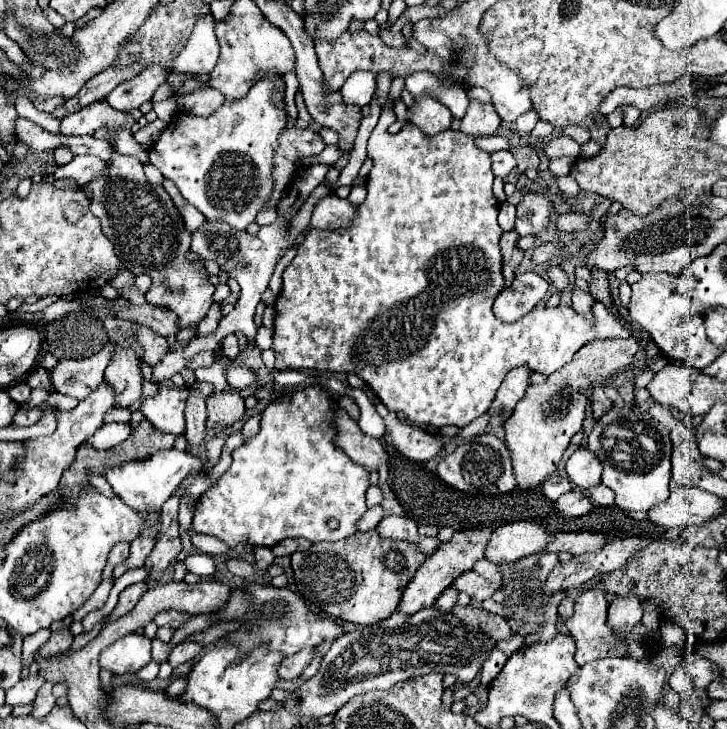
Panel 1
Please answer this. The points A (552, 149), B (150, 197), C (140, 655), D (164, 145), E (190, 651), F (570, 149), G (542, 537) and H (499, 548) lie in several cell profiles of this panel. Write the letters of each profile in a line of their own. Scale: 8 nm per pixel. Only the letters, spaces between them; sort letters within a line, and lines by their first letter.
A F
B
C
D
E
G H

